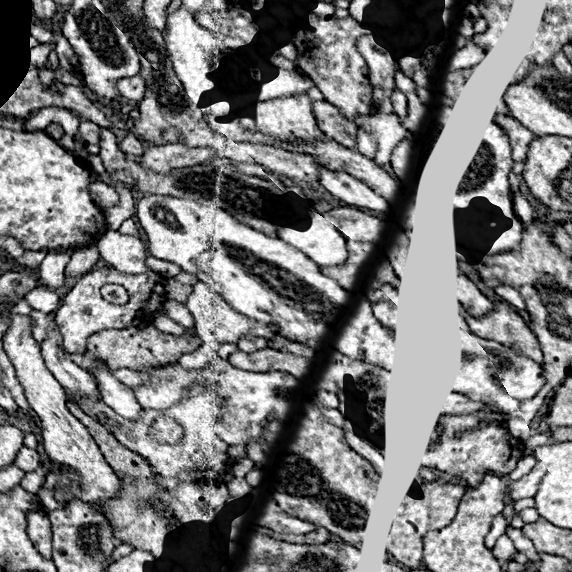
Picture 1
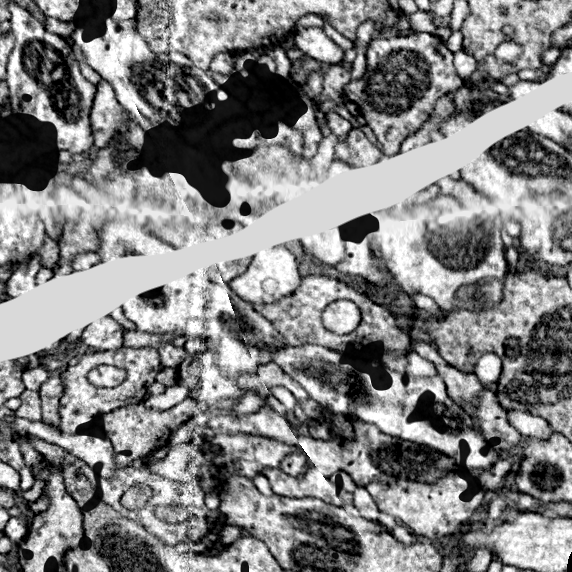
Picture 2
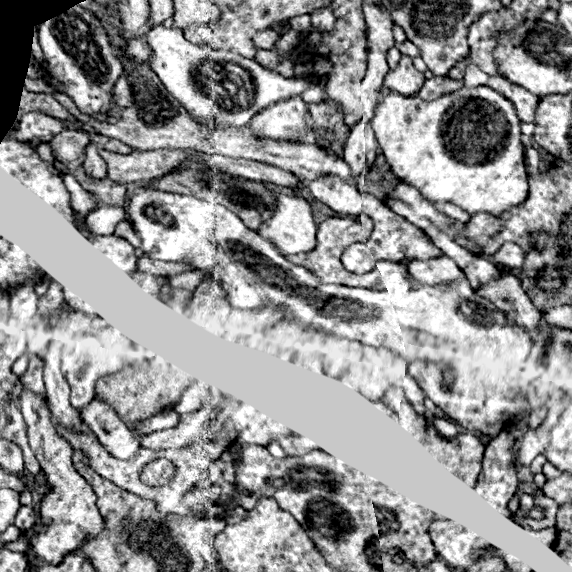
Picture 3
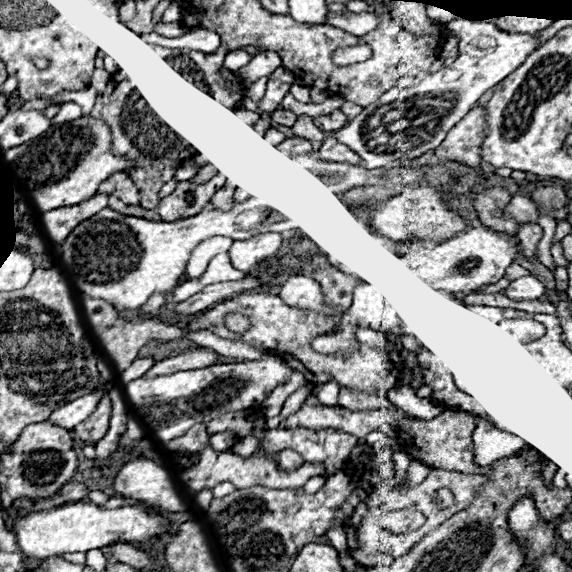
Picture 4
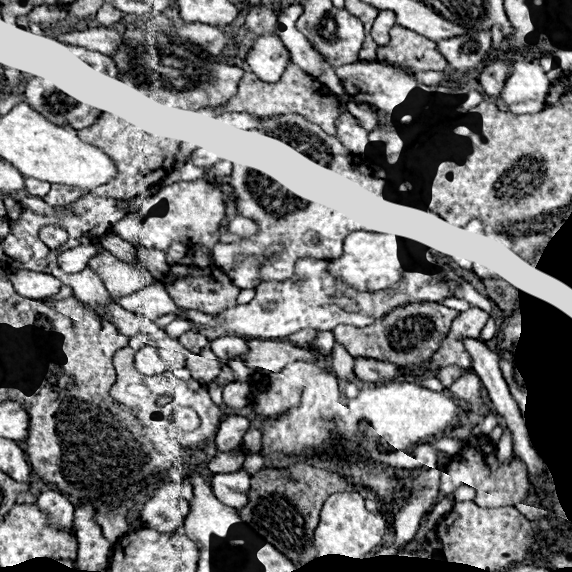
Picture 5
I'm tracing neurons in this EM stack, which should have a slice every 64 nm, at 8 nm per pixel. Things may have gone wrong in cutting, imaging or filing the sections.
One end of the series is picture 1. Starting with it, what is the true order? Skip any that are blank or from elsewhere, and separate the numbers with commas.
1, 3, 2, 4, 5

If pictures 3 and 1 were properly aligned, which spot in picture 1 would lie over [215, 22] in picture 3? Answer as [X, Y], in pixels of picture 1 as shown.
[225, 2]

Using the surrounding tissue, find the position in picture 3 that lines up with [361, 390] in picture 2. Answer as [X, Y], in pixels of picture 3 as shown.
[389, 320]

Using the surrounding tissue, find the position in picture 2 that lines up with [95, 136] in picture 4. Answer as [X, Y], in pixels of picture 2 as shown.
[452, 97]

